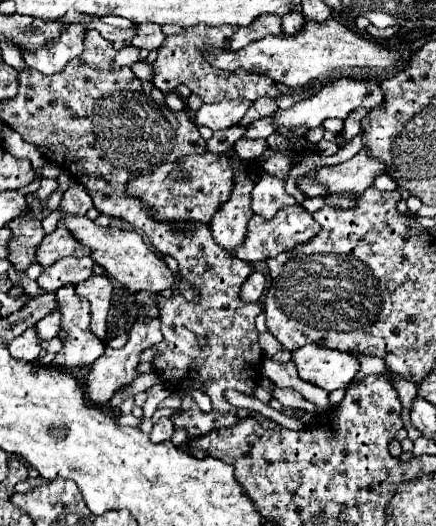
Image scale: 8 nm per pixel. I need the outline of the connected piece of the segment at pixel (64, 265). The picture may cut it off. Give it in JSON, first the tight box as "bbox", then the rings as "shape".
{"bbox":[38,257,94,291],"shape":[[[70,257],[70,259],[60,259],[56,261],[50,269],[44,269],[42,275],[38,277],[38,285],[44,291],[56,291],[62,285],[76,285],[84,279],[88,279],[94,271],[94,261],[92,257]]]}

